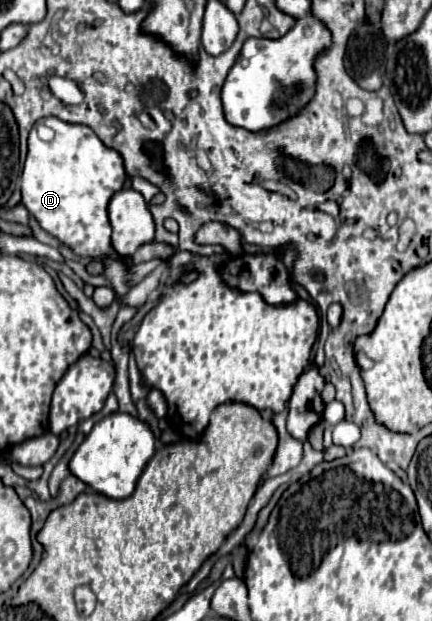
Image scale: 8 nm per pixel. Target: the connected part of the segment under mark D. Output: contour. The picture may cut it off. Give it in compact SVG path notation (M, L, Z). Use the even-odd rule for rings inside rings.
M53 116L34 124L21 174L21 204L45 232L71 248L77 256L119 258L111 244L107 206L111 196L125 186L125 180L127 174L121 154L107 148L91 128L69 124Z

